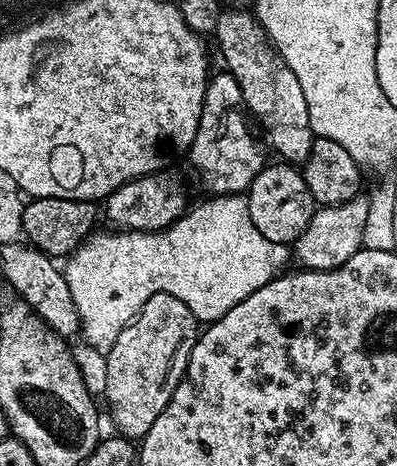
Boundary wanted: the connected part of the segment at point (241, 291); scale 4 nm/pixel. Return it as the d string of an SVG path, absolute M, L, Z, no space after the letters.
M244 194L240 195L215 195L206 198L206 203L201 203L198 207L190 206L185 214L181 216L177 222L165 228L164 231L123 231L120 229L108 229L102 235L98 233L90 234L89 238L77 246L77 250L68 256L67 262L64 264L63 274L67 281L67 289L71 289L71 301L75 301L75 309L79 313L79 321L81 322L80 334L85 335L85 339L100 353L108 352L109 347L115 341L115 337L119 337L119 333L128 323L143 309L143 305L155 293L167 293L171 297L179 297L179 301L183 301L183 305L187 305L187 309L191 309L191 313L196 317L198 324L208 325L214 323L216 319L223 318L231 309L235 309L235 305L239 305L239 301L243 301L247 297L251 297L251 293L255 293L259 289L263 289L263 285L267 285L272 279L277 278L290 266L291 251L288 246L285 247L276 238L259 233L259 229L255 229L255 221L251 221L251 213L249 212L249 201Z

